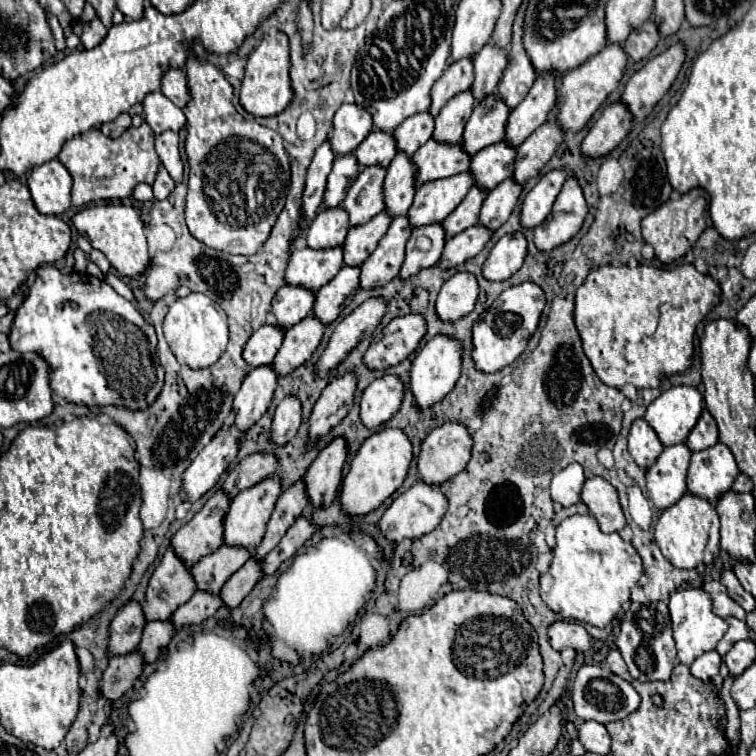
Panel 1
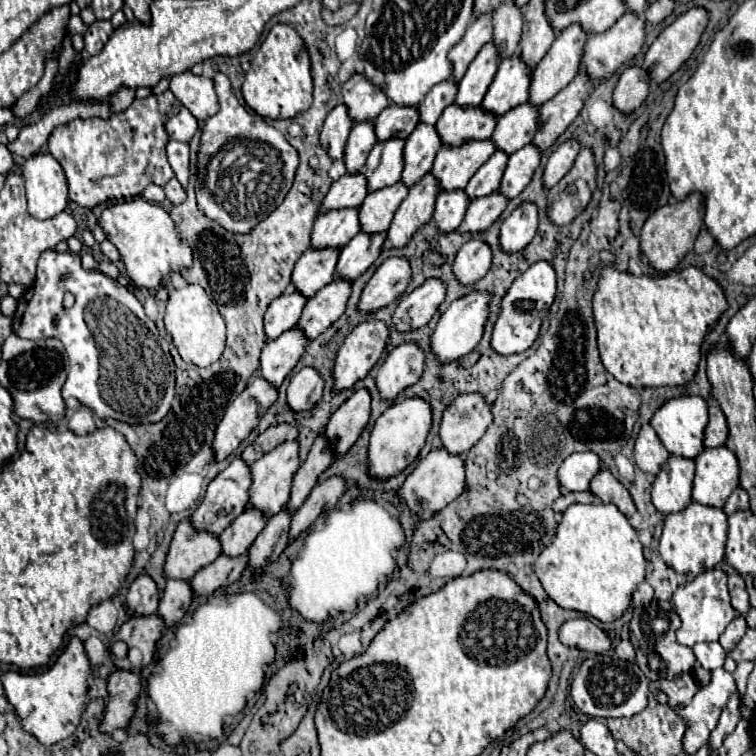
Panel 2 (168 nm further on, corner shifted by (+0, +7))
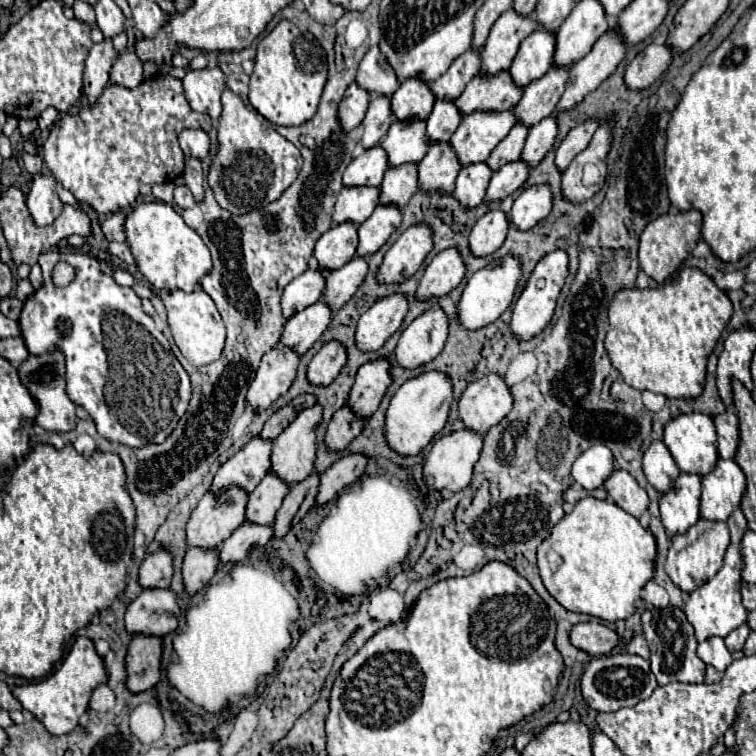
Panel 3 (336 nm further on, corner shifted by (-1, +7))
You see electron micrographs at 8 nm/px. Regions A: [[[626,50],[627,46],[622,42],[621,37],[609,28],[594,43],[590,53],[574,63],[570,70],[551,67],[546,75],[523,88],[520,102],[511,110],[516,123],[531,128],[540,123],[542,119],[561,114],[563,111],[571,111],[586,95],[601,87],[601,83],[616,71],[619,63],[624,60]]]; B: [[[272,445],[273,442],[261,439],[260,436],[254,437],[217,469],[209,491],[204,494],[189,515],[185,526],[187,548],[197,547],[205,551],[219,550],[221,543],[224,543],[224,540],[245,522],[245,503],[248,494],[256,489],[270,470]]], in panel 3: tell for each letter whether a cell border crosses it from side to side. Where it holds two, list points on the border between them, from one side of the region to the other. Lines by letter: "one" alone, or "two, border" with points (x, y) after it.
A: two, border (569, 70), (563, 92), (555, 104), (555, 114)
B: two, border (209, 491), (211, 490), (218, 495), (230, 487), (238, 487), (247, 494)

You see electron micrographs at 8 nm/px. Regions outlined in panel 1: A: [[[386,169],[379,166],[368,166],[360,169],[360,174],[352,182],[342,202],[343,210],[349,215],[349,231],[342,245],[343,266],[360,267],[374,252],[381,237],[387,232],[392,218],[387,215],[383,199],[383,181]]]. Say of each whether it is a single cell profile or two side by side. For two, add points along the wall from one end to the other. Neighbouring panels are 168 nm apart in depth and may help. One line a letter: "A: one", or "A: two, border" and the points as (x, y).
A: two, border (383, 208), (367, 221), (352, 226), (349, 229)

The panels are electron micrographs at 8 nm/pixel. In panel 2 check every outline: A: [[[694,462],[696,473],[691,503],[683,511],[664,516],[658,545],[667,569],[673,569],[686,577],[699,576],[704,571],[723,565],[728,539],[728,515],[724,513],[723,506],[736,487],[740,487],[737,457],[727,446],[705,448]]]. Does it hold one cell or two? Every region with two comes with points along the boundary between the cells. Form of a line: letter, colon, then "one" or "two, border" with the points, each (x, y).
A: two, border (692, 500), (708, 506), (722, 508)

